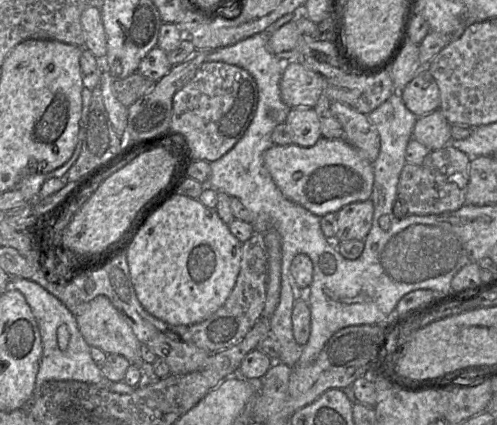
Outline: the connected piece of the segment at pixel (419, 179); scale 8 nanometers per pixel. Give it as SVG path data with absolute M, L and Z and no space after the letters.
M453 147L430 152L419 165L405 164L397 185L393 213L397 218L426 216L455 211L465 204L471 159Z

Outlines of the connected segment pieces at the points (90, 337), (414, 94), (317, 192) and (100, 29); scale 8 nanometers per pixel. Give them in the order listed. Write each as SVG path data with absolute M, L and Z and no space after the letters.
M98 295L84 304L84 311L76 315L76 322L85 342L90 347L97 347L106 354L117 354L125 357L130 365L141 367L141 343L136 338L131 327L122 318L120 313L104 295Z
M426 67L399 92L405 106L417 117L427 115L440 107L439 87Z
M322 137L308 148L274 145L264 153L263 161L282 194L319 217L337 213L350 203L366 201L372 195L372 164L344 139Z
M88 4L81 14L80 22L85 38L85 49L96 58L106 56L107 37L98 4Z

